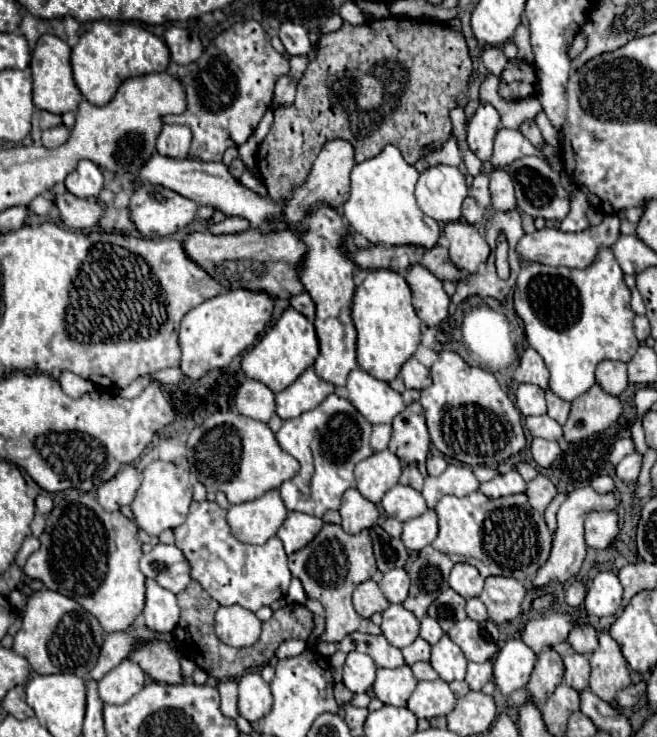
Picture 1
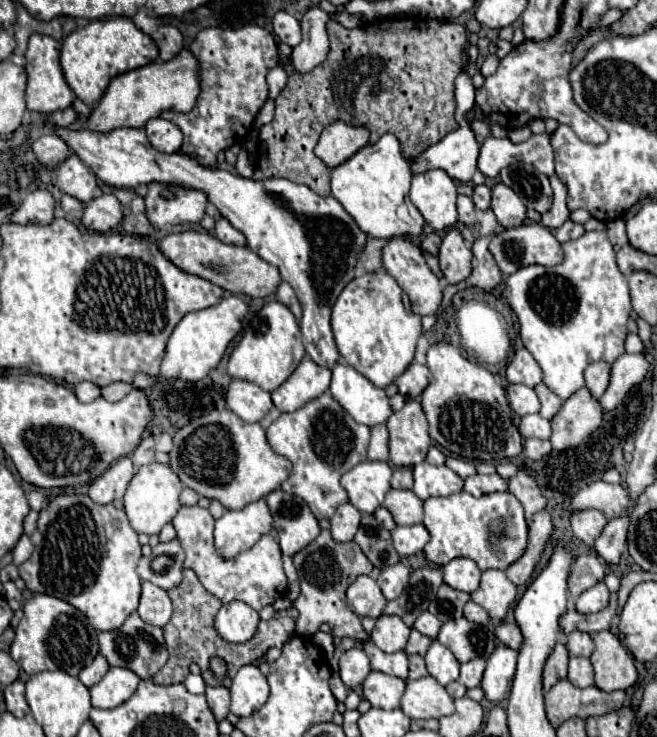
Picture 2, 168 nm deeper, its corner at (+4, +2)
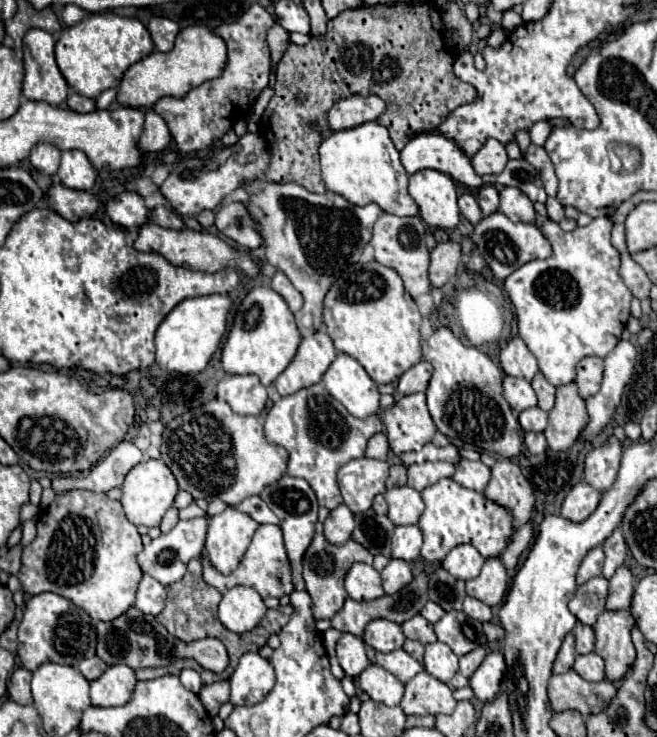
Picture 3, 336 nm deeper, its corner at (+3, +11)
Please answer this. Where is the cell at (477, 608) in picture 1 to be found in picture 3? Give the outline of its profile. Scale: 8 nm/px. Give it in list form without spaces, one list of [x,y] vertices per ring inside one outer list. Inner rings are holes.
[[[466,597],[464,599],[464,613],[476,621],[490,621],[492,619],[492,613],[490,613],[490,607],[484,605],[482,601],[474,599],[474,597]]]

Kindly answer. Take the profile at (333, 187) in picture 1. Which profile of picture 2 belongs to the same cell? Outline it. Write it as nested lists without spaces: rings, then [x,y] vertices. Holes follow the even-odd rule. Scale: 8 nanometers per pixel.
[[[333,122],[323,130],[319,144],[315,146],[315,156],[321,158],[327,168],[335,168],[357,154],[357,150],[361,150],[367,140],[369,132],[365,128],[345,126],[345,122]]]

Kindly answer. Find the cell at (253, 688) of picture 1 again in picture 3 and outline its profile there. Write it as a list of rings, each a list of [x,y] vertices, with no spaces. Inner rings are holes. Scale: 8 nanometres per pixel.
[[[244,653],[230,677],[230,703],[254,705],[262,701],[274,687],[274,679],[274,667],[268,659],[260,657],[258,653]]]

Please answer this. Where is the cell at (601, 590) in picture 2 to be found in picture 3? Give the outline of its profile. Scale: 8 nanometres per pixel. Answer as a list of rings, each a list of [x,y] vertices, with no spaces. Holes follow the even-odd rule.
[[[594,577],[578,587],[576,595],[568,603],[568,609],[580,623],[592,627],[606,605],[606,597],[608,581],[604,577]]]

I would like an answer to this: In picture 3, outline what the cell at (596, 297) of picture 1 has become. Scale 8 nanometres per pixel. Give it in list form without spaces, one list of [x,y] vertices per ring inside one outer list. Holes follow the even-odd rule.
[[[596,217],[590,225],[570,233],[546,221],[540,231],[550,241],[552,255],[518,267],[506,277],[504,289],[516,309],[520,339],[538,359],[544,377],[558,387],[574,381],[576,363],[582,357],[606,357],[616,347],[630,317],[632,293],[618,275],[620,253],[610,243],[612,221],[608,217]]]

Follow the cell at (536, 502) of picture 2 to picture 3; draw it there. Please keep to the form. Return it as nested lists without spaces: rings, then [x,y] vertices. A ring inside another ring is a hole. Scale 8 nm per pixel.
[[[498,459],[492,467],[492,477],[482,491],[492,503],[506,507],[512,515],[514,529],[520,529],[534,509],[534,493],[528,479],[522,475],[518,463],[510,459]]]

